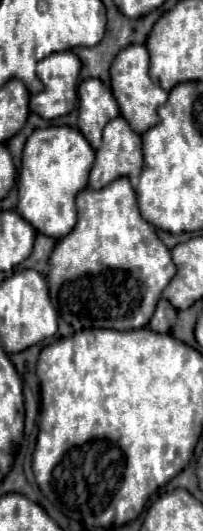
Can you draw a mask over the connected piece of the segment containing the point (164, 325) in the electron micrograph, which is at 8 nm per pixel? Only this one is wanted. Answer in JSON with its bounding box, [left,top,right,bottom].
[148,299,176,333]

